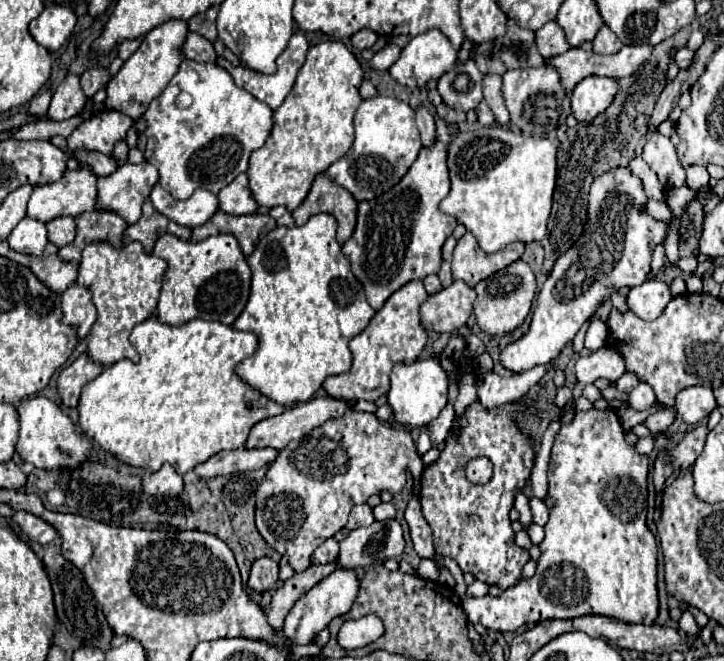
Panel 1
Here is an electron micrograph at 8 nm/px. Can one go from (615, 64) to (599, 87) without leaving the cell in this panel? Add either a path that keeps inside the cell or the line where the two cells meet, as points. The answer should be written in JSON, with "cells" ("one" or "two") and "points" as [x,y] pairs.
{"cells":"two","points":[[569,94],[573,93],[575,86],[577,86],[577,84],[579,84],[581,80],[584,80],[589,76],[609,77],[614,78],[618,81]]}

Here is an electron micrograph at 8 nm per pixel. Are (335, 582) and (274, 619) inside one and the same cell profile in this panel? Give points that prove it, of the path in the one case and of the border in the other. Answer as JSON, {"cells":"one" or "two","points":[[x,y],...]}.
{"cells":"two","points":[[282,629],[285,618],[295,605],[295,602],[303,594],[309,592],[315,584],[318,584],[323,578],[326,578],[331,572],[340,567]]}

